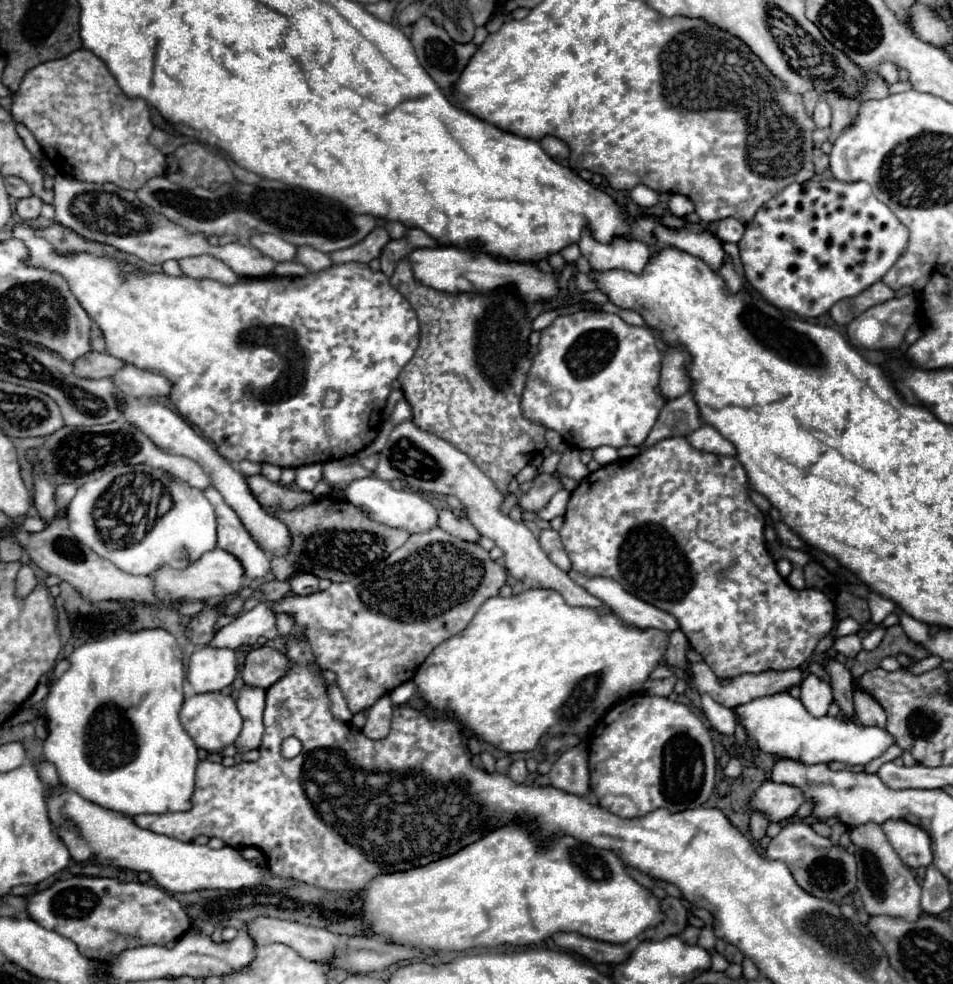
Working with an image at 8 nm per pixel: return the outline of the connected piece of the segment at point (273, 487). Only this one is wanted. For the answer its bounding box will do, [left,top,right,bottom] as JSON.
[247,474,313,508]

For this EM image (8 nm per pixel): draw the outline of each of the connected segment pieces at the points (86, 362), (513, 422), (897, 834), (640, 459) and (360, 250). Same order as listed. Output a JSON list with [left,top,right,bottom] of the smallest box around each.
[[73,352,123,378],[391,258,545,494],[883,820,933,868],[559,438,835,678],[331,226,391,264]]

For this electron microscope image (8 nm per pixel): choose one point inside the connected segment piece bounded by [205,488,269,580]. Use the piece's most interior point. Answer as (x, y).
(232, 537)

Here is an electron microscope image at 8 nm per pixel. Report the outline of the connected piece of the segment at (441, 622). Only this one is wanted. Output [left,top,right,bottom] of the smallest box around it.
[279,528,505,714]

